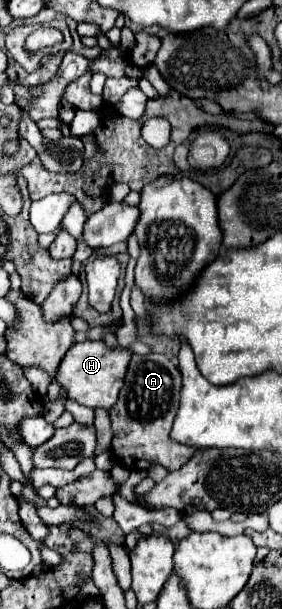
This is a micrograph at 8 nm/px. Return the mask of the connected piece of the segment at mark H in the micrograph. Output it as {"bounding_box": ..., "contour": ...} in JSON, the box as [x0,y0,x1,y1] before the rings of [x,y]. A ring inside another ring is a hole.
{"bounding_box":[55,341,131,409],"contour":[[[103,341],[75,343],[61,359],[55,381],[61,385],[61,389],[67,391],[67,397],[77,401],[79,405],[87,405],[91,409],[97,409],[97,407],[111,409],[117,401],[119,389],[123,387],[123,377],[129,365],[129,357],[131,357],[131,351],[123,347],[107,349]]]}

